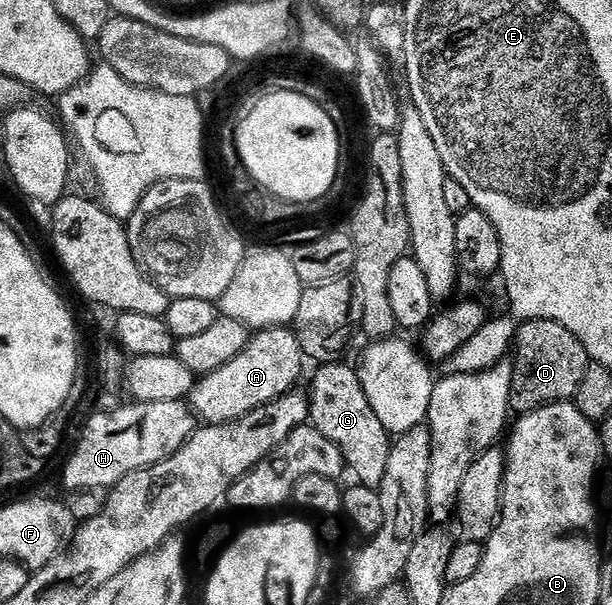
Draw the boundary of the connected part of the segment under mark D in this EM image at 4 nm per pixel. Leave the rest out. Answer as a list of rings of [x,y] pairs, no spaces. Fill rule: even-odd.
[[[530,319],[519,328],[514,340],[510,409],[522,416],[555,402],[572,401],[575,393],[571,386],[581,388],[588,365],[589,359],[581,340],[577,340],[569,328],[553,320]]]

